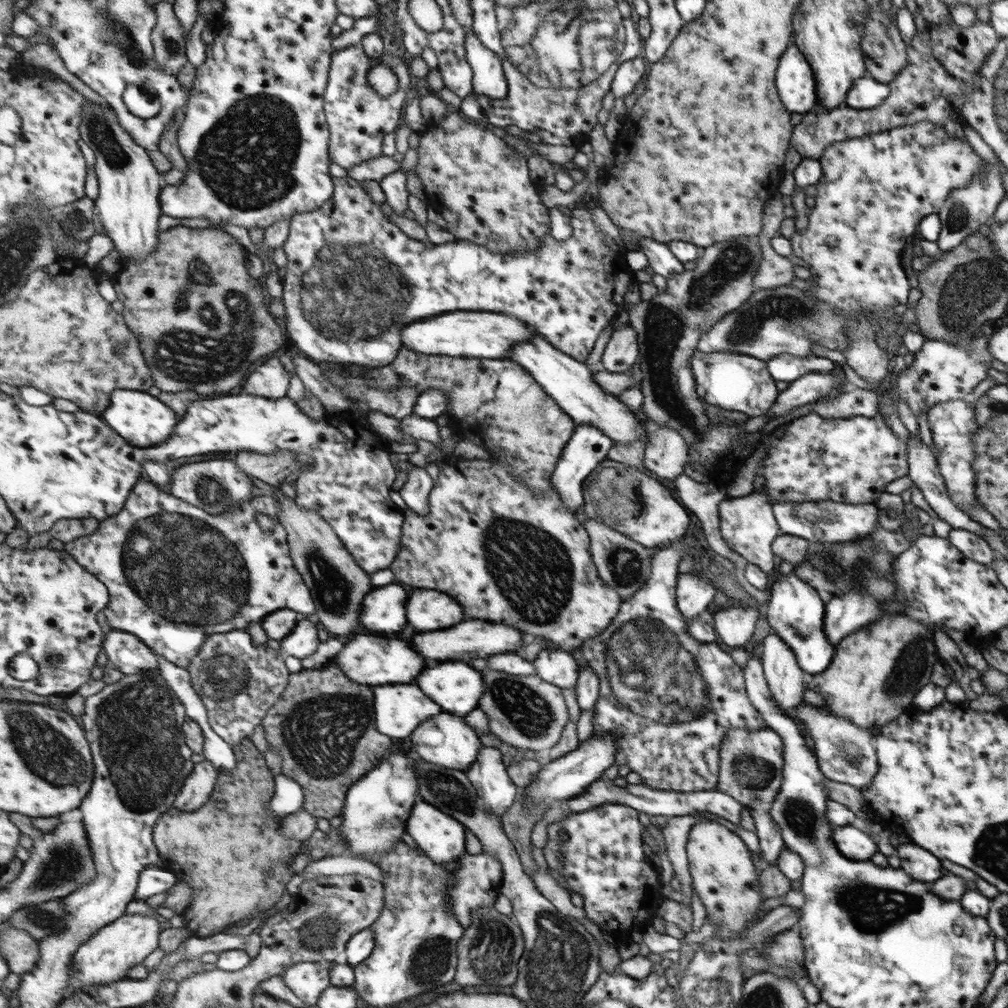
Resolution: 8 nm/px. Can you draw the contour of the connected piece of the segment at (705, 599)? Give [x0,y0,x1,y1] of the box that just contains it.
[677,572,722,618]

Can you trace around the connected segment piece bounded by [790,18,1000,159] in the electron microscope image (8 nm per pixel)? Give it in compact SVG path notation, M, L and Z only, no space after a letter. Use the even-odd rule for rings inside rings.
M976 18L968 28L959 28L956 22L948 24L951 28L929 28L926 36L915 36L906 44L906 66L888 82L890 94L882 104L870 110L858 110L850 106L840 106L826 110L820 106L804 114L800 124L794 128L793 139L797 152L804 157L820 158L826 147L848 139L890 131L892 128L910 126L914 123L934 122L940 128L950 120L950 116L962 123L962 104L964 94L976 90L976 78L1000 40L991 25Z

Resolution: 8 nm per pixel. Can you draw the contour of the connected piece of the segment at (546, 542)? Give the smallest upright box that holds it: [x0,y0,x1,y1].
[390,456,623,652]

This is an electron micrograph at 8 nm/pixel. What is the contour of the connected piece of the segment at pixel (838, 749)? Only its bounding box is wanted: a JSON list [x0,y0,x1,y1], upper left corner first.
[794,703,878,788]

